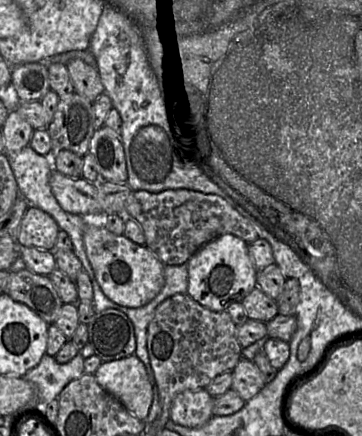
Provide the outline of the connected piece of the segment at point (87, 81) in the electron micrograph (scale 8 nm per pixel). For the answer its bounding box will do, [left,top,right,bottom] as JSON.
[66,59,104,103]

